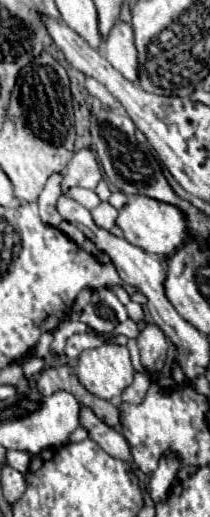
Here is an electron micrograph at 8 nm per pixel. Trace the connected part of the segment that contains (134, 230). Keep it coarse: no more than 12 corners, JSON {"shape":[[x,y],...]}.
{"shape":[[131,198],[117,226],[131,244],[171,254],[187,236],[173,204]]}

